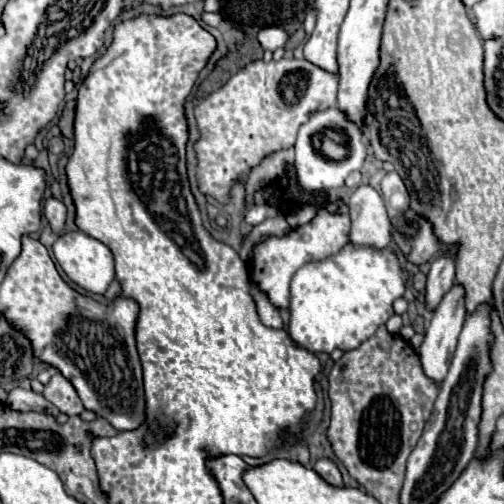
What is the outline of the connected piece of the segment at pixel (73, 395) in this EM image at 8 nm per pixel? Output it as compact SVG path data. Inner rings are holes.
M54 374L50 378L50 382L44 388L44 398L52 402L60 412L66 412L68 416L80 414L84 410L72 382L68 378L62 378L62 374Z

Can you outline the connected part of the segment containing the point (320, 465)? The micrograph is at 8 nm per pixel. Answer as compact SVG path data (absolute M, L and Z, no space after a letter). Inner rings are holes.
M320 458L316 464L314 464L314 470L332 486L342 486L342 474L338 470L338 466L330 460L330 458Z

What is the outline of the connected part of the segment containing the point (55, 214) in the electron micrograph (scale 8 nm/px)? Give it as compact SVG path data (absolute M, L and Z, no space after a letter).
M46 198L44 200L44 216L48 218L52 230L60 232L62 226L64 226L64 220L66 220L66 208L64 208L64 204L60 200Z

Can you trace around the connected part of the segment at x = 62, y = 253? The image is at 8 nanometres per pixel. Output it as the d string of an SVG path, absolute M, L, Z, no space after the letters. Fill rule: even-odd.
M80 230L60 236L52 250L54 250L54 258L58 260L58 264L66 272L66 276L70 280L74 280L89 294L104 294L106 288L110 286L110 282L114 280L114 258L112 258L110 248L104 246L102 242L82 234Z

